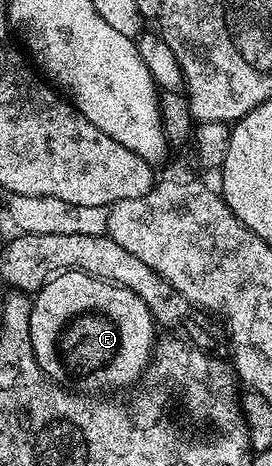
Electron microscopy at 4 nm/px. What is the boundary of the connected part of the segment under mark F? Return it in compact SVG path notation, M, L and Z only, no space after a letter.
M63 272L48 280L32 297L32 302L33 308L29 312L31 346L39 366L54 384L97 398L102 394L117 394L120 388L132 389L144 377L145 369L151 363L159 328L139 294L85 272Z

